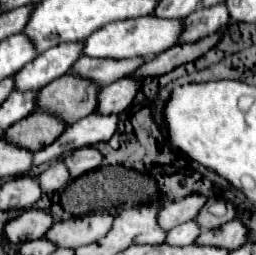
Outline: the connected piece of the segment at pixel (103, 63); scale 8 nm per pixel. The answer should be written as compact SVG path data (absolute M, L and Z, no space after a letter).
M81 56L73 72L81 78L89 78L95 84L109 86L115 80L133 74L137 68L141 68L147 62L147 58L123 58L123 60L113 60L113 58L91 58L91 56Z

